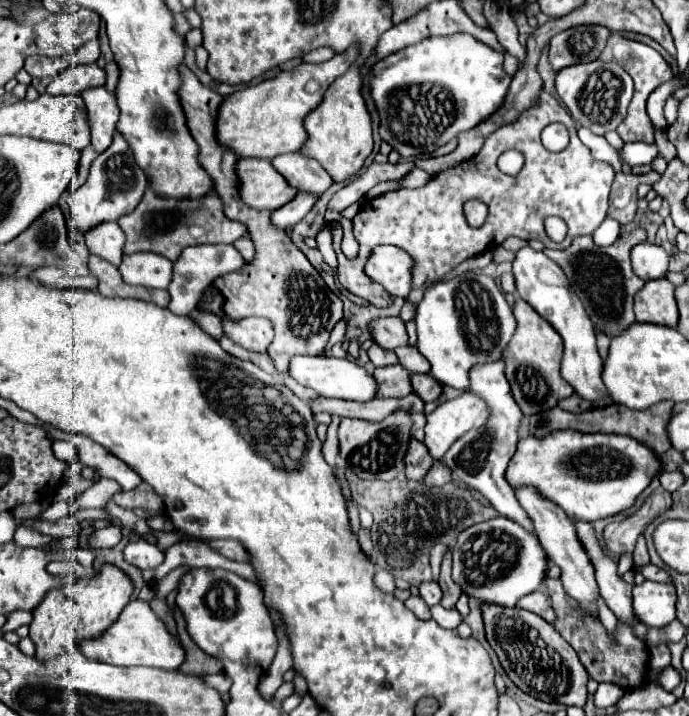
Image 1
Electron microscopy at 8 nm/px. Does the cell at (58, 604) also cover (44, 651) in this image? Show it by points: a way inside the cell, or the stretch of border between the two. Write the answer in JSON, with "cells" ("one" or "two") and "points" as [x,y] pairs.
{"cells":"one","points":[[56,639]]}

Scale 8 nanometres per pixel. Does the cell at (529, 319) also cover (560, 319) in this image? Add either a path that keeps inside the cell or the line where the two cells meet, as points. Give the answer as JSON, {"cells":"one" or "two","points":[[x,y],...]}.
{"cells":"two","points":[[518,298],[529,303],[563,338],[564,353],[560,372],[567,380],[567,383],[575,389],[575,394]]}

